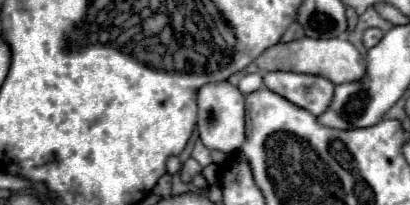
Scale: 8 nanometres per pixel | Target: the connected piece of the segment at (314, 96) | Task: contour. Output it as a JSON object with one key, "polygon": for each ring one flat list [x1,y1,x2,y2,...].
{"polygon":[[266,72,264,84,272,92,294,102,296,106,310,110,314,116,324,114,334,98,334,84,322,76,296,72]]}

